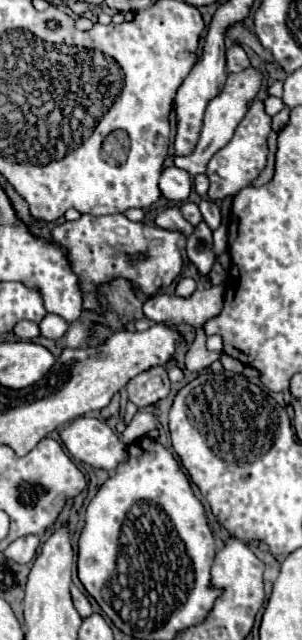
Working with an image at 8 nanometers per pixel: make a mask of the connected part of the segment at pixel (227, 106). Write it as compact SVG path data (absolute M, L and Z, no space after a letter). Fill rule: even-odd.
M249 66L247 70L243 70L243 72L239 72L239 74L229 74L229 76L227 76L227 84L225 84L221 96L213 98L213 100L209 102L209 108L205 110L203 130L201 130L201 138L199 138L199 142L197 142L197 148L195 148L189 156L177 156L177 158L175 158L175 166L181 168L181 170L185 170L185 172L189 172L191 176L205 174L207 162L211 160L211 156L213 156L219 148L223 148L223 146L231 140L237 124L243 120L243 116L245 116L247 110L249 110L249 102L251 102L251 100L257 96L257 92L261 90L261 84L263 84L263 72L261 72L259 68L253 68L253 66Z

